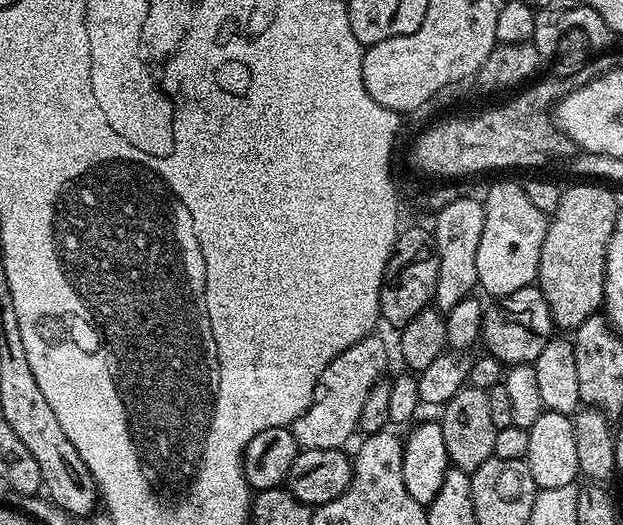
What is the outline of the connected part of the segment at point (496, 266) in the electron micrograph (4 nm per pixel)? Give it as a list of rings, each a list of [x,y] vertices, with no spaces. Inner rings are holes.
[[[513,181],[495,182],[483,196],[483,204],[483,235],[479,238],[479,251],[475,255],[477,284],[490,293],[490,298],[500,299],[511,295],[511,291],[519,291],[519,287],[536,282],[547,214],[527,199],[524,184],[516,185]]]

